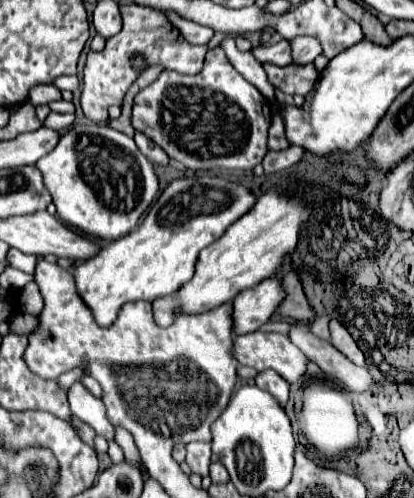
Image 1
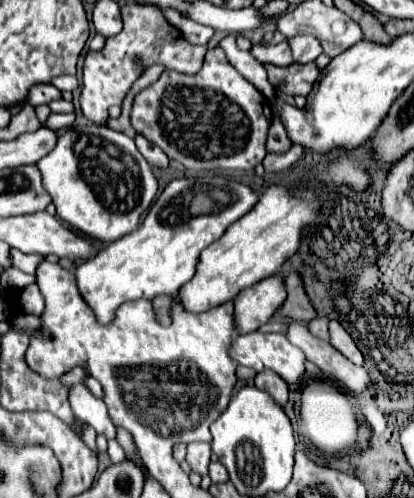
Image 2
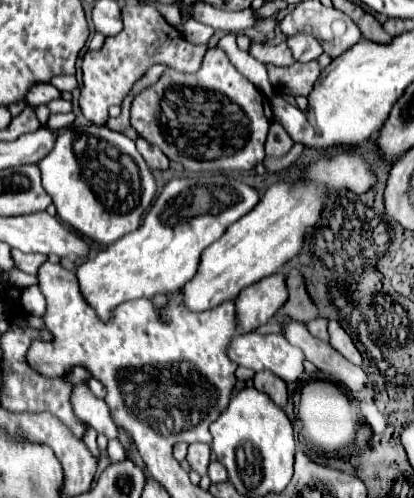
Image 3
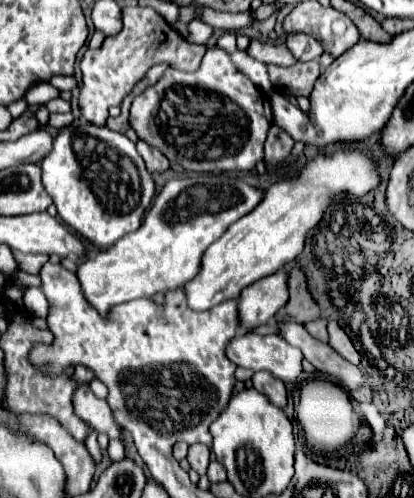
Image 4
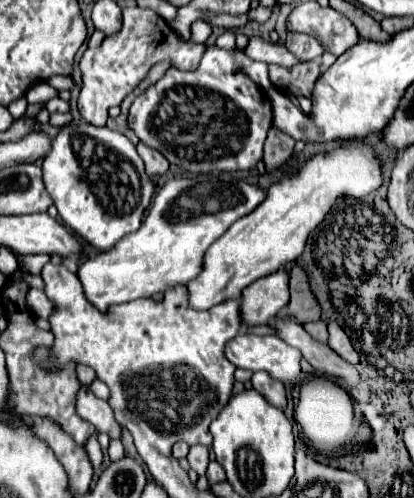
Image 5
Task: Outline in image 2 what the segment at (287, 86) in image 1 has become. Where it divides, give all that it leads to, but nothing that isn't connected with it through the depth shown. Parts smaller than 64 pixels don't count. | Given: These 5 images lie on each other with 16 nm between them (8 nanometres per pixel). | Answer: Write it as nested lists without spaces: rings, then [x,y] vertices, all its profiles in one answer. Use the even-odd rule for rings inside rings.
[[[296,62],[288,68],[266,64],[266,70],[272,86],[290,96],[308,96],[321,73],[316,62],[308,62],[308,64]]]

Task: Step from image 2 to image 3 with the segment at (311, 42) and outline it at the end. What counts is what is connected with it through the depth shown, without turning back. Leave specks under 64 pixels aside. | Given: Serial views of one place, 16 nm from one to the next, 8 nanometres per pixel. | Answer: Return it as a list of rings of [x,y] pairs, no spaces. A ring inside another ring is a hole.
[[[290,36],[286,44],[298,62],[316,60],[322,54],[322,46],[314,36]]]

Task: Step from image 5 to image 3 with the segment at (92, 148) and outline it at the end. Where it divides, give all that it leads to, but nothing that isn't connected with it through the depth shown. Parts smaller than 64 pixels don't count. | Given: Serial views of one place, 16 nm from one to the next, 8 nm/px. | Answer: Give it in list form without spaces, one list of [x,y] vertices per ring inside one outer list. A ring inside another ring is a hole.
[[[74,124],[62,128],[52,152],[38,166],[58,216],[102,248],[134,232],[156,196],[156,180],[134,142],[106,126]]]

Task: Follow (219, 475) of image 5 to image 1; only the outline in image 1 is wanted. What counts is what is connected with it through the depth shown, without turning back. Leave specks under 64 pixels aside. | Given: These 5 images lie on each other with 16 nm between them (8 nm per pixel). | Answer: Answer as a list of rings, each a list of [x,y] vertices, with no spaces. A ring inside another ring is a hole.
[[[220,462],[210,464],[210,478],[212,478],[212,482],[228,482],[230,480],[228,470]]]

